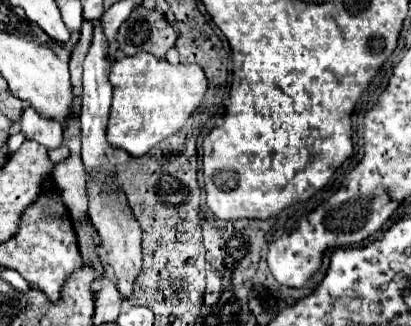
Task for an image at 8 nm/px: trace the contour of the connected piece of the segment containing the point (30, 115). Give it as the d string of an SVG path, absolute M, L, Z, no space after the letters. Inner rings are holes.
M30 105L24 109L24 115L22 115L20 125L22 125L22 133L28 139L38 141L46 149L54 149L54 147L62 145L62 123L52 121L52 119L44 119Z

